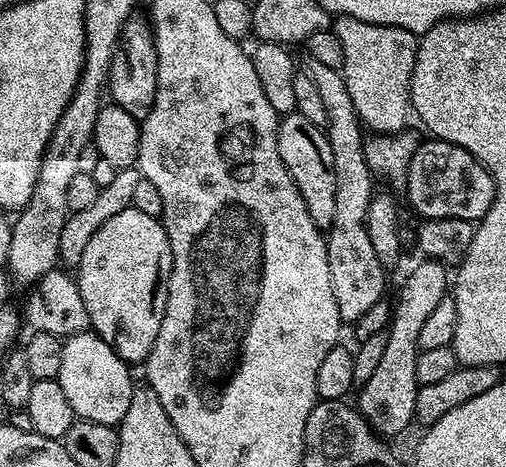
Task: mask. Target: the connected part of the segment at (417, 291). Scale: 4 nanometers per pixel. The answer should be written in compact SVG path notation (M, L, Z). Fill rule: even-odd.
M420 260L412 270L412 275L404 282L400 290L400 299L392 306L392 321L387 328L388 343L386 352L382 352L382 361L378 368L359 387L360 415L369 426L381 436L400 434L408 425L413 425L416 416L416 377L414 364L420 355L418 332L422 332L422 324L434 312L438 300L442 300L450 290L450 274L444 263L431 260ZM448 273L448 274L447 274Z

